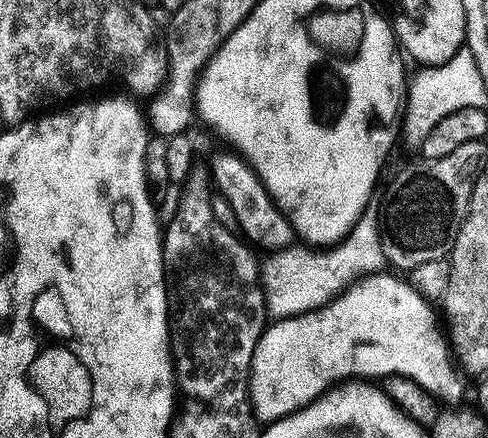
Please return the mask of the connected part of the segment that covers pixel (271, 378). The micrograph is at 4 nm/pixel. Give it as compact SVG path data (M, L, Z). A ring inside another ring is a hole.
M377 272L375 274L369 274L368 277L353 282L347 290L341 290L331 302L328 302L325 306L318 307L316 310L311 310L305 314L299 314L293 318L281 318L273 321L271 323L273 326L270 327L264 335L261 333L259 337L257 337L256 347L252 353L252 361L250 363L250 369L252 369L252 378L250 377L250 401L253 407L260 408L260 405L265 401L265 408L272 410L276 406L276 402L272 398L308 398L307 400L322 398L337 384L347 383L344 382L347 378L354 378L350 380L376 380L372 378L380 378L379 380L384 380L389 376L409 378L414 384L420 386L425 393L431 395L433 399L439 400L441 403L443 403L442 401L448 402L444 404L459 403L456 401L458 401L464 394L464 382L460 379L460 374L456 371L455 364L452 363L453 351L450 349L449 339L446 337L442 326L442 331L440 331L440 326L436 323L436 314L432 311L433 303L425 298L423 294L417 292L411 284L405 281L405 279L403 282L402 279L395 278L395 276L400 277L395 273L392 273L393 275L384 273L385 272Z

